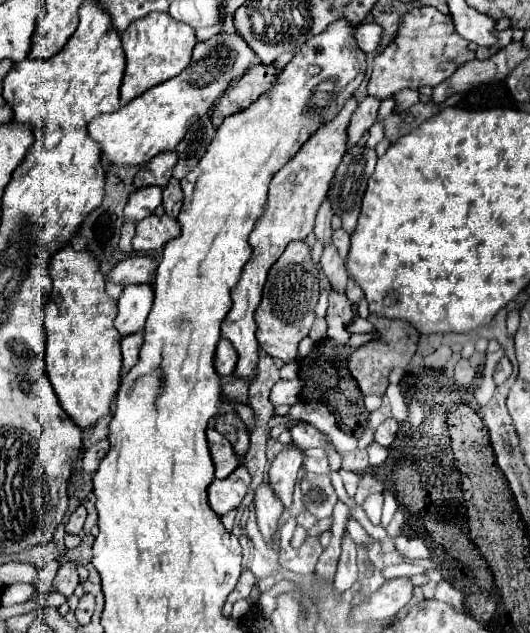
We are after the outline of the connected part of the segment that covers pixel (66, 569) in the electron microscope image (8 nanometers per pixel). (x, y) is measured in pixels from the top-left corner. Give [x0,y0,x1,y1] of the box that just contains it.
[53,561,79,597]

